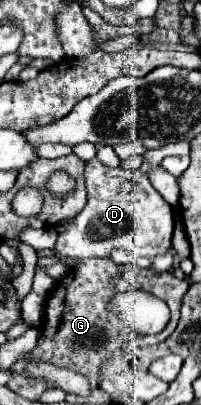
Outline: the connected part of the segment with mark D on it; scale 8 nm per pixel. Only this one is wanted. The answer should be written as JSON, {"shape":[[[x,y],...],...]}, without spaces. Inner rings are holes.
{"shape":[[[96,157],[86,163],[84,171],[88,203],[74,219],[74,225],[58,235],[54,245],[56,257],[110,257],[114,249],[134,251],[142,257],[162,255],[172,245],[174,211],[164,197],[140,171],[124,171],[122,167],[104,167]]]}

